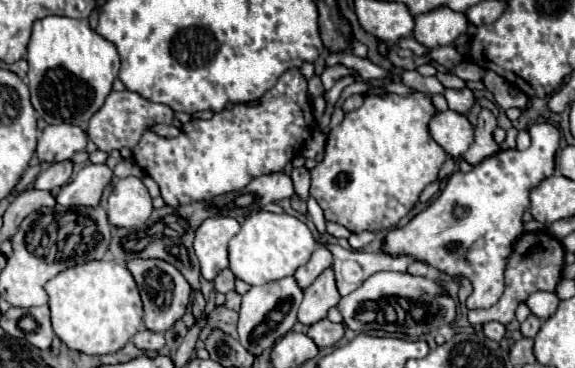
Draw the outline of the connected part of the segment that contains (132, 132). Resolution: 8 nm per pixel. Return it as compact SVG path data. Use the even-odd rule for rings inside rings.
M111 91L103 107L89 119L87 135L101 151L111 153L113 149L123 149L123 147L133 149L137 141L141 139L143 131L147 131L153 123L171 125L171 121L173 121L173 111L167 105L147 101L141 95L131 93L131 91Z

